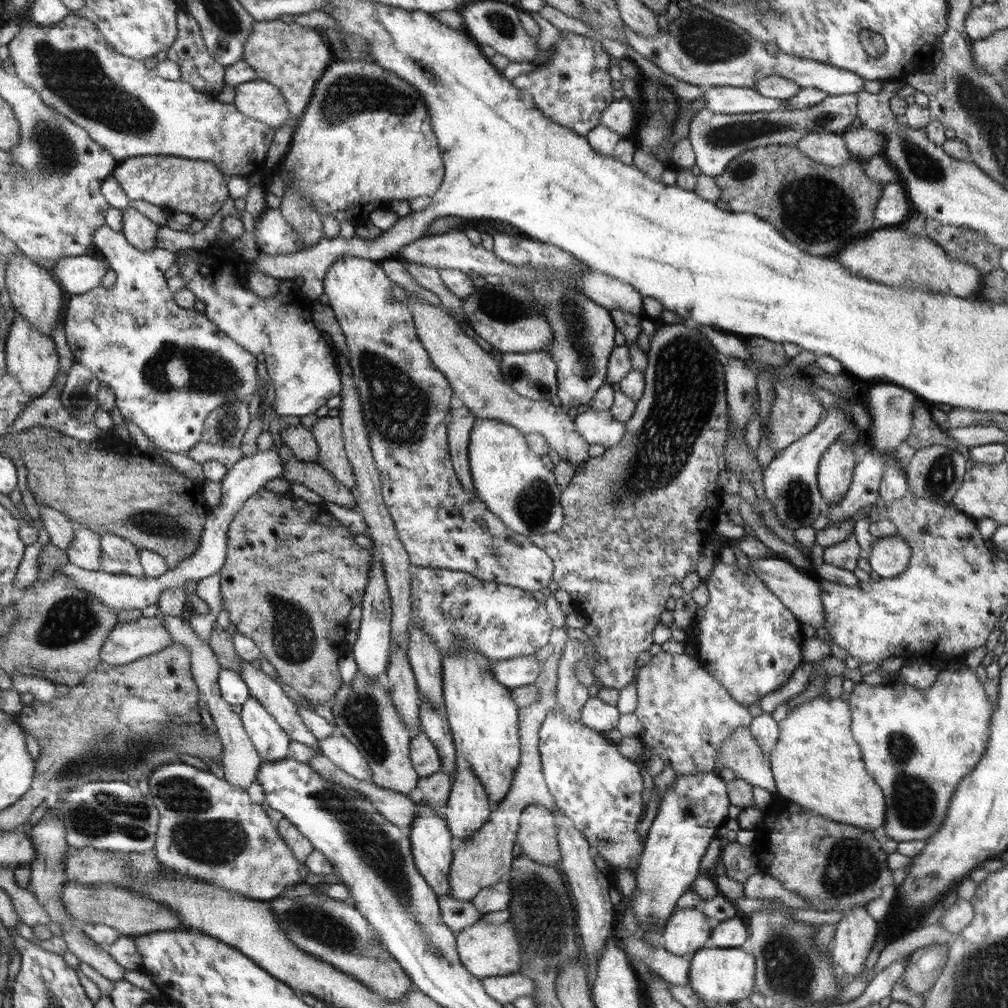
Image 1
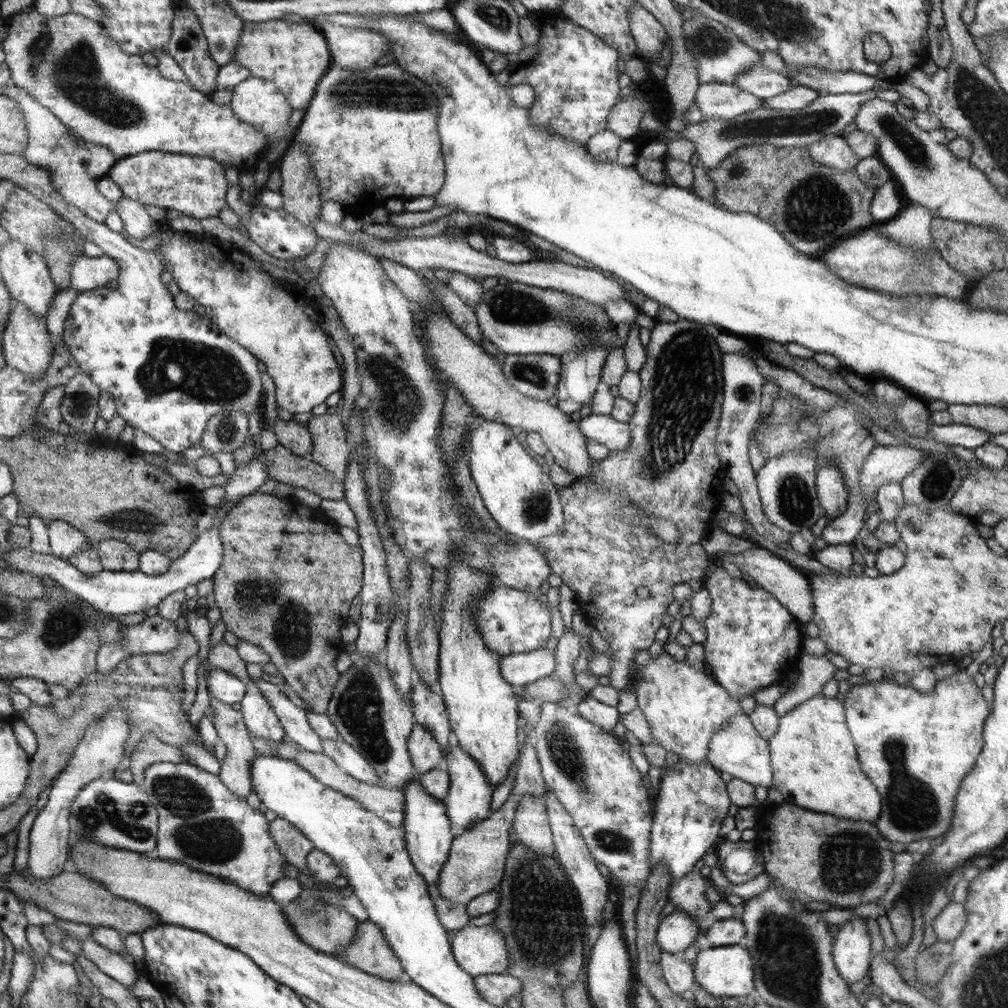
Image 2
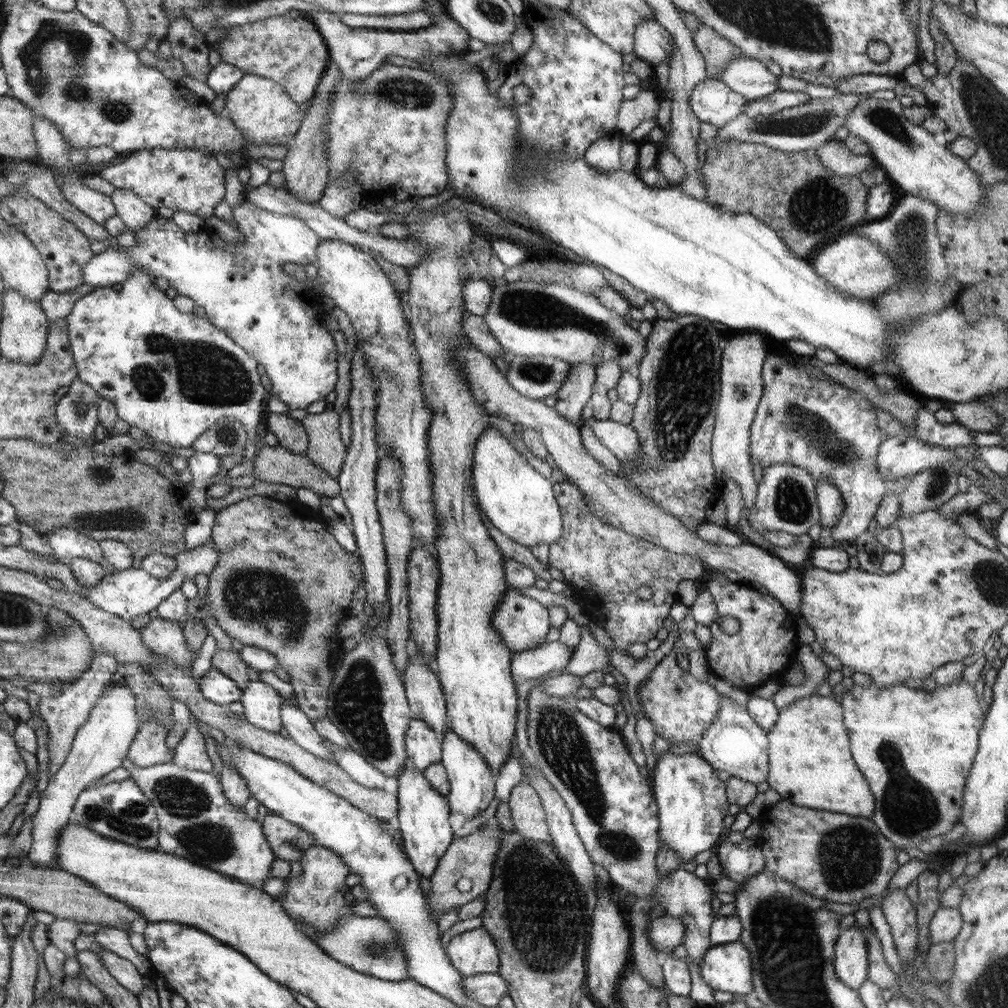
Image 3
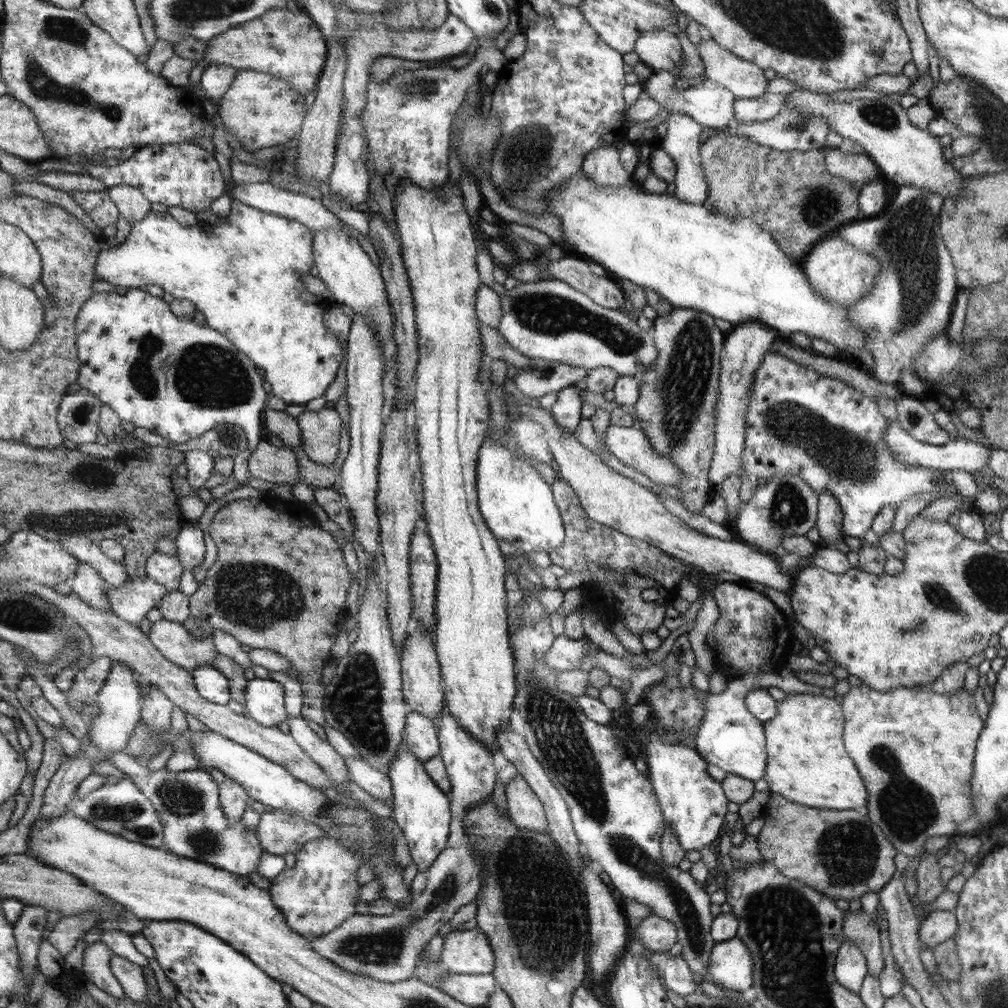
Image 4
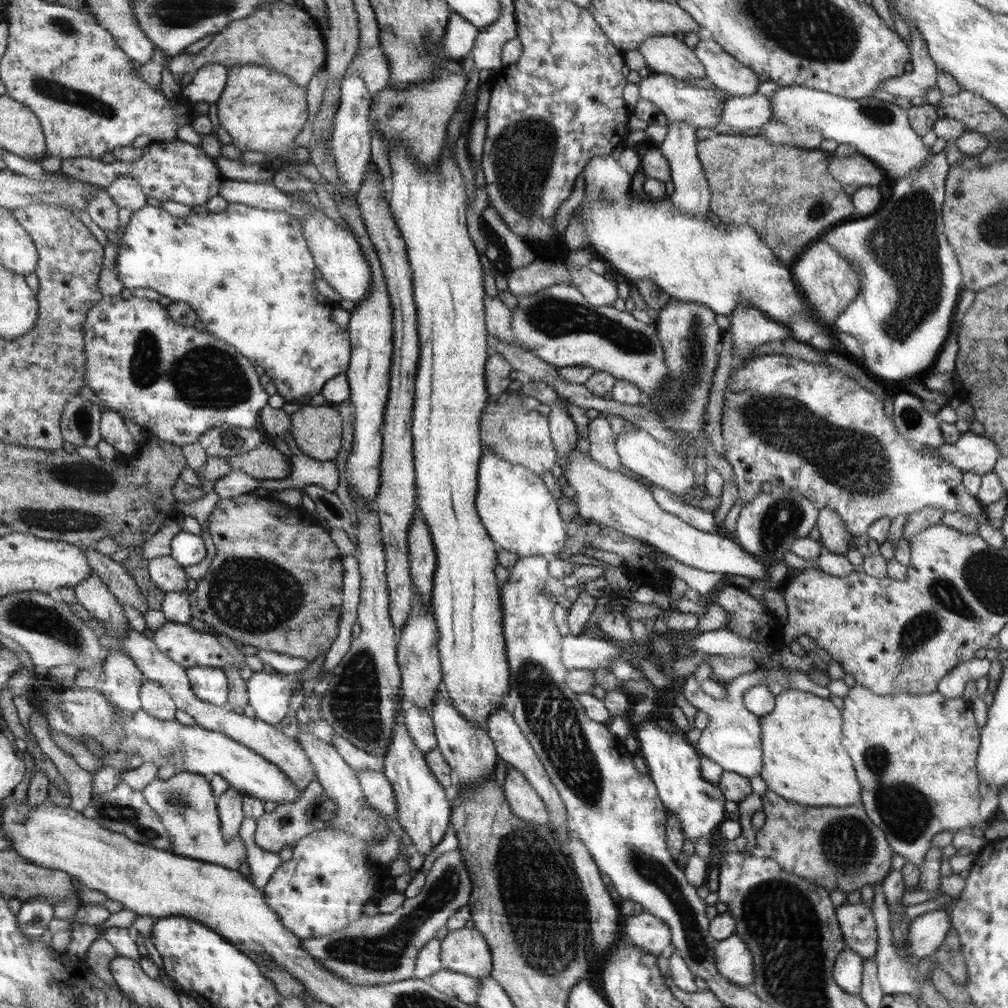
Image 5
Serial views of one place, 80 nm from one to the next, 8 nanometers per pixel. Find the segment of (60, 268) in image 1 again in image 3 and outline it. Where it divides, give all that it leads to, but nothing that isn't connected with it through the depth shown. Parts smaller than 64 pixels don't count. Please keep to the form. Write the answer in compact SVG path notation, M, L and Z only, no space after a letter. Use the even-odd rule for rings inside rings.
M242 201L233 208L233 220L238 223L238 232L242 232L243 236L238 246L227 243L221 237L205 236L201 231L186 232L174 223L172 217L167 218L156 212L145 227L134 231L138 245L127 249L108 248L91 258L82 268L85 283L97 289L112 288L115 284L123 284L137 268L147 270L155 278L164 278L169 287L176 290L176 294L187 296L202 306L206 318L213 322L214 327L225 331L234 343L262 364L264 373L272 383L272 398L279 399L290 410L306 410L312 403L325 400L334 390L338 382L338 354L325 325L321 295L309 293L302 282L284 271L284 264L294 262L306 266L315 263L320 238L299 218L274 214L248 201Z

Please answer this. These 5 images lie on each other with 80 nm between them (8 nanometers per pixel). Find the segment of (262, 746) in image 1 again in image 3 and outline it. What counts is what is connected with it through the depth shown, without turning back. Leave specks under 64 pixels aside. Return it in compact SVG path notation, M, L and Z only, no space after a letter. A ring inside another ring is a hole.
M250 681L242 691L243 718L265 731L279 733L283 727L281 710L284 697L266 682Z

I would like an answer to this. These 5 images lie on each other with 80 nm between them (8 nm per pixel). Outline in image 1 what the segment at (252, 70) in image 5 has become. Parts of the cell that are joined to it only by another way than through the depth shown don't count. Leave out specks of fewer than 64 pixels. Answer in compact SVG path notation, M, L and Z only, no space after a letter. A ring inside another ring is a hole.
M262 79L245 82L235 87L234 106L237 106L237 109L248 118L264 122L266 126L270 126L272 129L280 126L282 122L286 122L288 116L291 115L285 95L281 93L277 86L274 86L274 83Z

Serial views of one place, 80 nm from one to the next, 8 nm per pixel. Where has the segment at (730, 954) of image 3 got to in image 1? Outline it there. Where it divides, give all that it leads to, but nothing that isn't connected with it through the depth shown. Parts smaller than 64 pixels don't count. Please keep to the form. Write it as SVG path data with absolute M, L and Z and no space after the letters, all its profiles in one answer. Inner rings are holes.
M706 946L698 952L692 954L689 966L690 984L696 994L702 999L702 1002L709 1007L714 1004L734 1004L737 1000L744 1000L750 994L755 986L755 959L747 952L745 948L718 948Z

